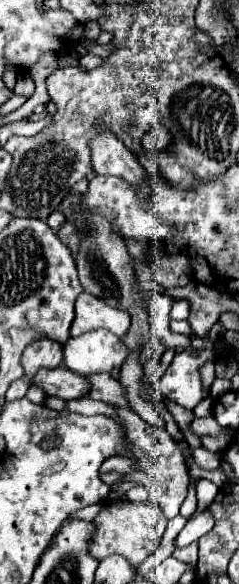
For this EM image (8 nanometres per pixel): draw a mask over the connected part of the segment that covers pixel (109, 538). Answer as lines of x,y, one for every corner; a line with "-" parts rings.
104,501
102,511
94,519
94,523
98,525
98,535
94,535
94,541
90,543
90,553
94,553
94,557
98,557
98,559
104,559
106,555
110,555
110,549
112,549
112,553
120,553
120,555
128,557
128,561
136,567
154,549
158,549
168,519
164,517
162,509
152,503
126,501
120,505
112,505
112,503

